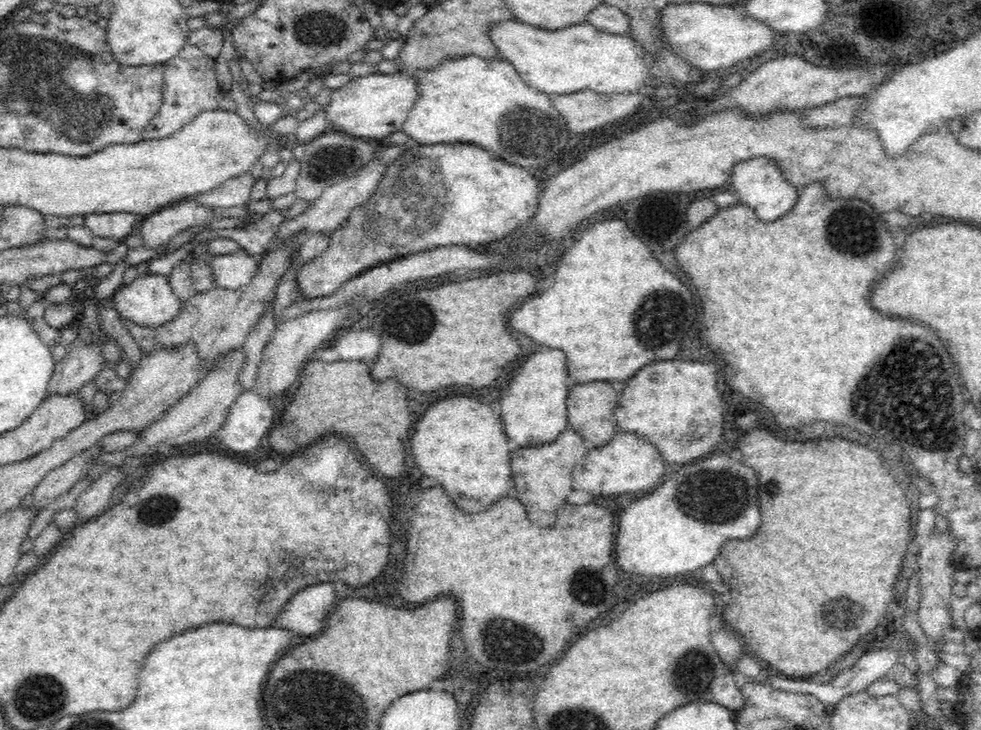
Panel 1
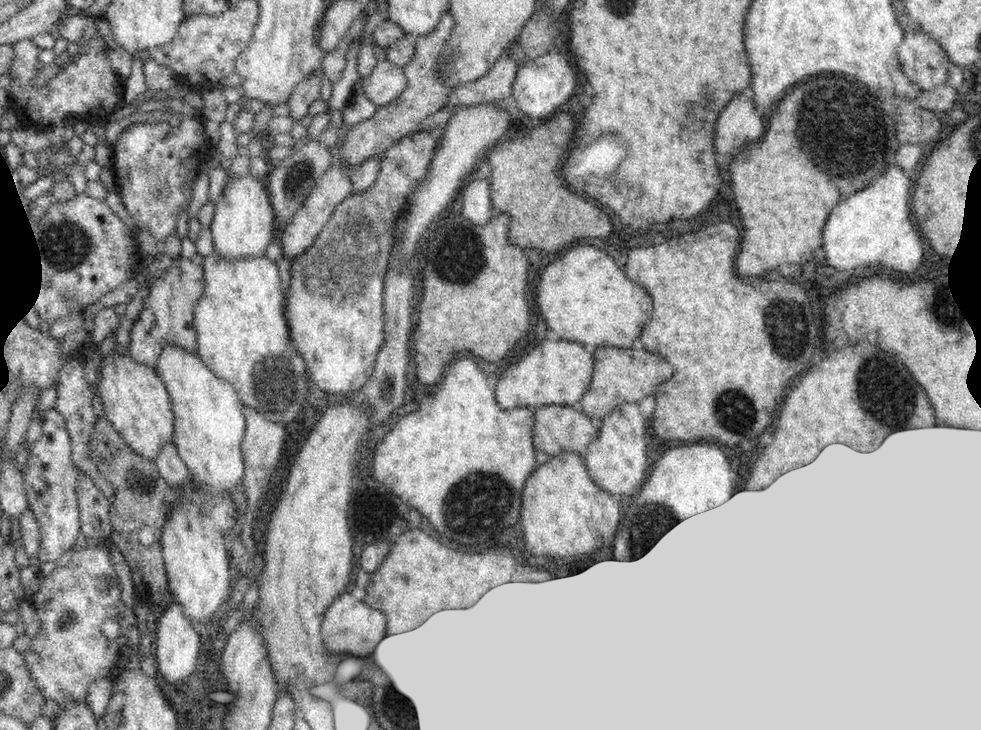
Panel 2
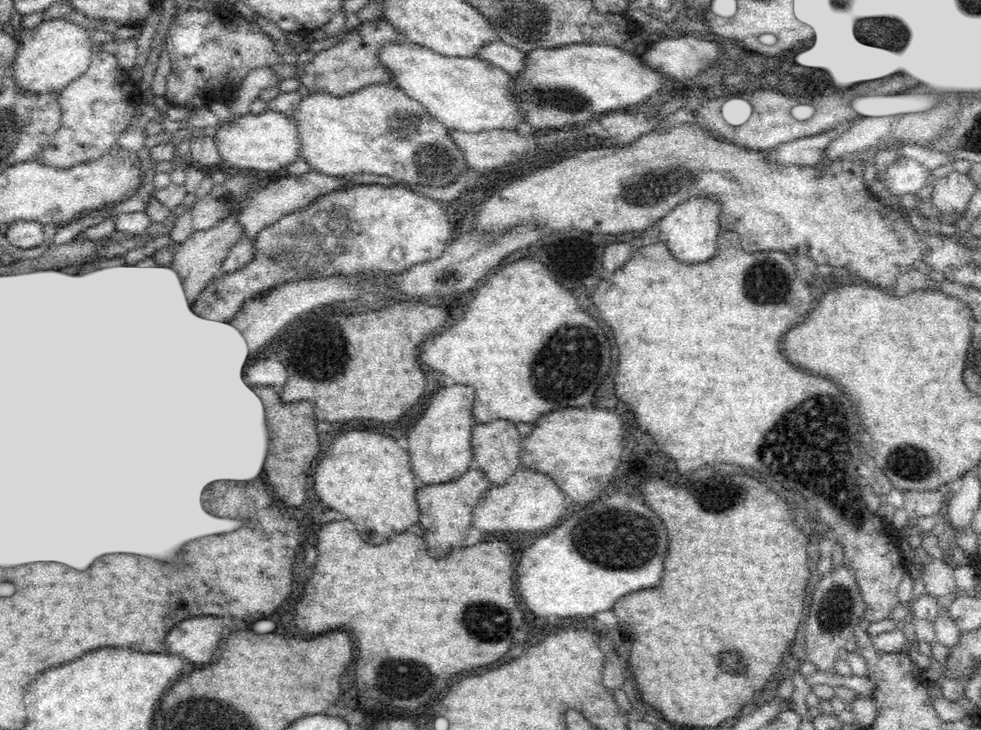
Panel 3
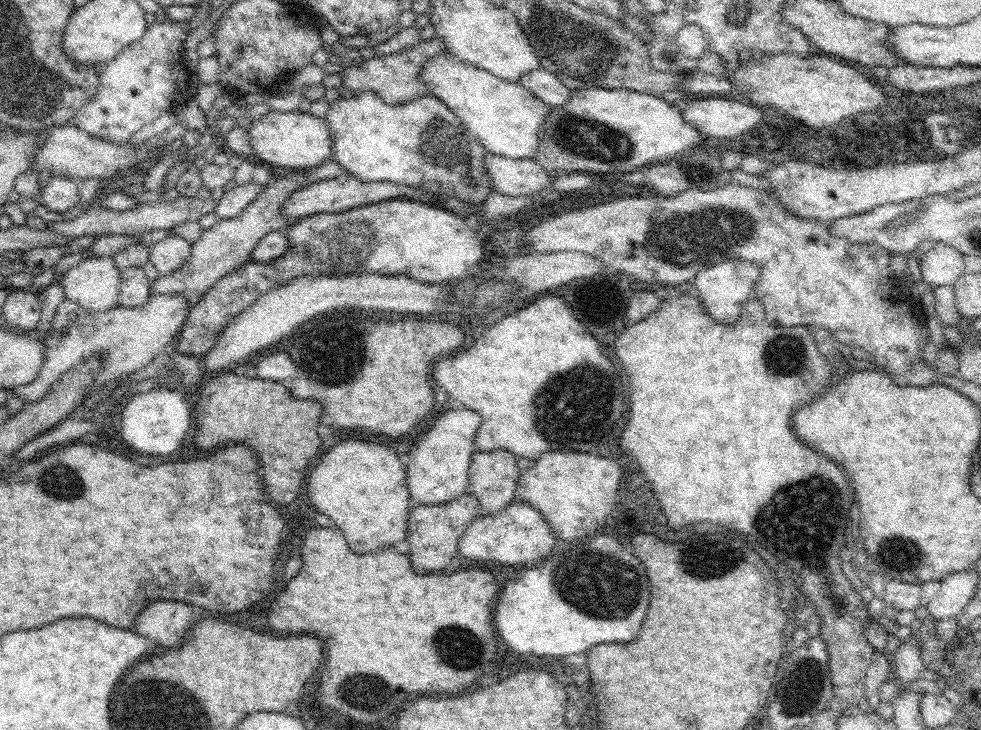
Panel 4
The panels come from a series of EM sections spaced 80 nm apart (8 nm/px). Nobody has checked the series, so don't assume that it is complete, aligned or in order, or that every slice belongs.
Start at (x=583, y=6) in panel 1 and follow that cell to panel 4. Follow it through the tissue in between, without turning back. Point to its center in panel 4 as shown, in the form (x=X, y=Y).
(x=488, y=36)

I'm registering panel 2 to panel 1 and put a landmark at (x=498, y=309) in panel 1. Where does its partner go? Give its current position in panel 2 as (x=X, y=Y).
(x=453, y=343)

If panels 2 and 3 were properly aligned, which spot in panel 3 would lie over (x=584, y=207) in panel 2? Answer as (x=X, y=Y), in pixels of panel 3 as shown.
(x=273, y=480)

